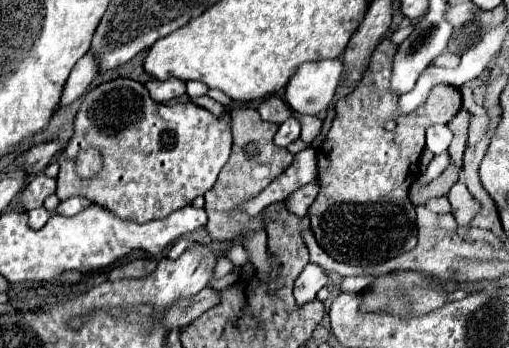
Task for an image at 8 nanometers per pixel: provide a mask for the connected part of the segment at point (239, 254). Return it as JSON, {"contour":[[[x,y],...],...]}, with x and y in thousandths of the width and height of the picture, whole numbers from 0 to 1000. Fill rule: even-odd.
{"contour":[[[472,701],[452,707],[440,736],[448,736],[448,747],[452,747],[460,764],[479,764],[479,759],[487,759],[487,730],[483,730],[483,718],[479,718]]]}

